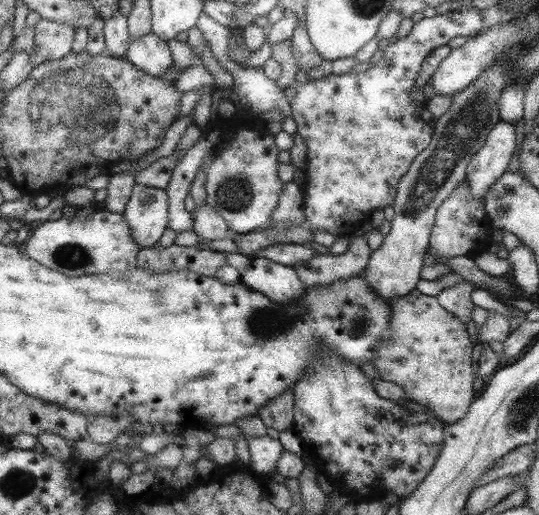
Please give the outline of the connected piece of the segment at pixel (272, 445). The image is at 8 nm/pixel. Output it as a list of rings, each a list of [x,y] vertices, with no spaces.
[[[247,437],[250,462],[248,467],[256,474],[268,476],[269,472],[276,465],[279,455],[282,453],[282,444],[272,437]]]

